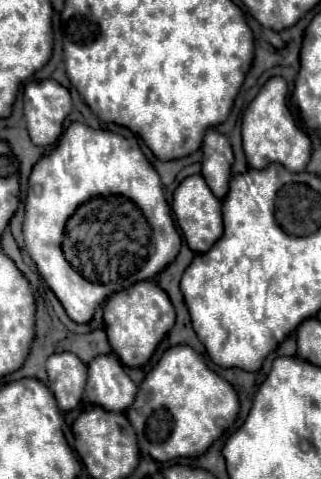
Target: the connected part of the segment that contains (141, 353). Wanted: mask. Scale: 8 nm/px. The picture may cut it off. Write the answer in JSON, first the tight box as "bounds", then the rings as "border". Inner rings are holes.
{"bounds":[104,281,174,367],"border":[[[140,281],[126,291],[114,293],[104,305],[104,329],[112,351],[126,367],[142,367],[152,357],[158,343],[174,325],[174,307],[168,295],[154,281]]]}

